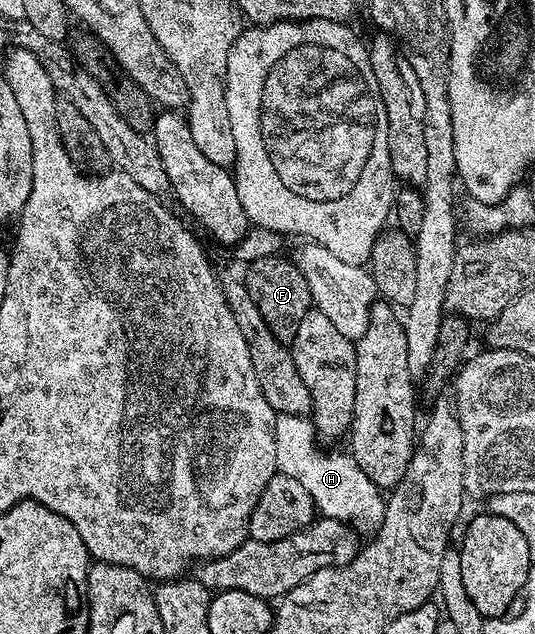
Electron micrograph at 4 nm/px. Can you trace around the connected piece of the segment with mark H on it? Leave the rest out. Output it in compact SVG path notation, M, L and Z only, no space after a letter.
M277 413L275 417L275 423L274 423L274 440L276 442L276 472L280 475L285 475L294 478L296 481L300 481L301 485L304 485L305 489L309 490L309 495L313 497L314 505L316 507L316 510L324 517L329 519L335 519L339 522L344 522L348 525L356 525L355 523L359 525L363 525L365 527L369 527L372 525L372 527L378 526L379 523L383 520L384 515L384 509L386 507L386 500L384 499L384 496L382 495L382 492L380 491L380 488L378 488L375 483L373 483L371 480L369 480L369 477L365 477L365 471L361 469L360 466L357 465L357 461L352 458L350 455L350 452L343 451L343 453L323 453L317 445L319 445L317 436L315 433L315 425L314 422L308 417L303 415L297 415L297 414L281 414Z

